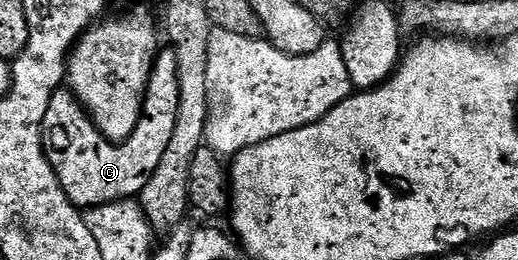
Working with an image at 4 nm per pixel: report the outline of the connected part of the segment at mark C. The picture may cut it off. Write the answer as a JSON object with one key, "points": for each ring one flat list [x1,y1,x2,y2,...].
{"points":[[165,49,153,61,153,71,149,75,149,83,145,87,143,102,139,107,139,118,131,134,125,138,124,143,114,145,109,141,96,143,93,135,98,134,96,125,89,118,84,107,77,102,72,90,59,89,51,97,47,105,47,113,43,117,41,126,41,148,45,150,47,161,53,166,55,177,73,206,78,209,96,209,105,207,108,203,120,203,140,196,141,187,146,177,155,169,171,141,171,108,175,103,175,67,177,55,171,49]]}

